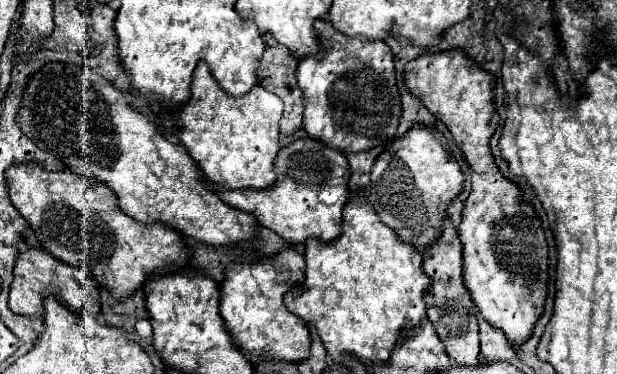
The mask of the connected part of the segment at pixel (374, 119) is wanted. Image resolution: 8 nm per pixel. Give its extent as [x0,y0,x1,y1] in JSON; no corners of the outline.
[296,19,402,153]

